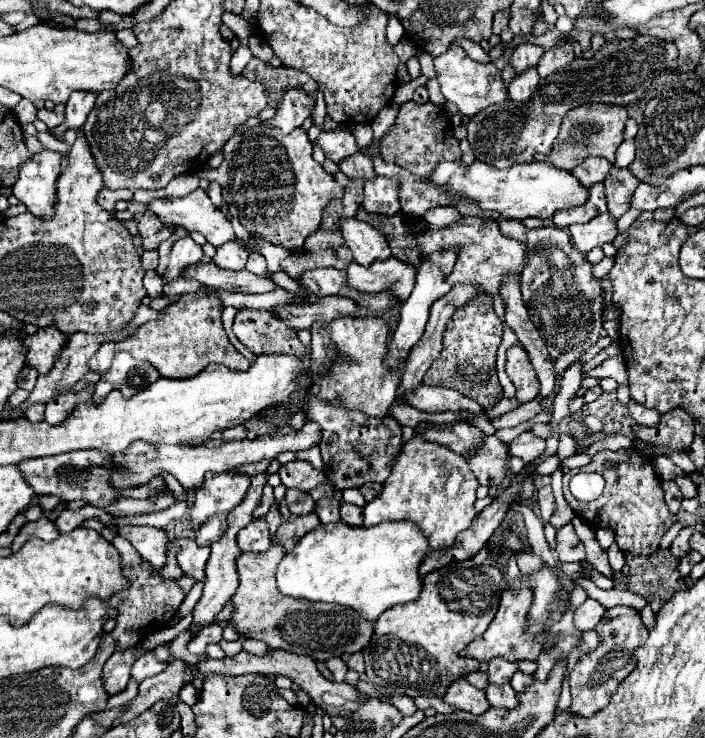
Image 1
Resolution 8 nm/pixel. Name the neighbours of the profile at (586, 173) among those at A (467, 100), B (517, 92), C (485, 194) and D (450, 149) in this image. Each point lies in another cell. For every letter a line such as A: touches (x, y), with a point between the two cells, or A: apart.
A: apart
B: apart
C: touches (578, 179)
D: apart

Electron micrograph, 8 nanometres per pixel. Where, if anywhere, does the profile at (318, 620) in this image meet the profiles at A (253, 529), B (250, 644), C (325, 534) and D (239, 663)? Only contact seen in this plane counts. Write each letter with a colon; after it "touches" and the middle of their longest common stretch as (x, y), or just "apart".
A: touches (256, 551)
B: touches (258, 639)
C: touches (316, 601)
D: touches (294, 653)

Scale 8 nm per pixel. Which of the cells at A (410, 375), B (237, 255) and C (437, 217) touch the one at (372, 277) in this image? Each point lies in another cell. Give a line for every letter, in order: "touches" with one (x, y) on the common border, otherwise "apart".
A: apart
B: apart
C: apart

